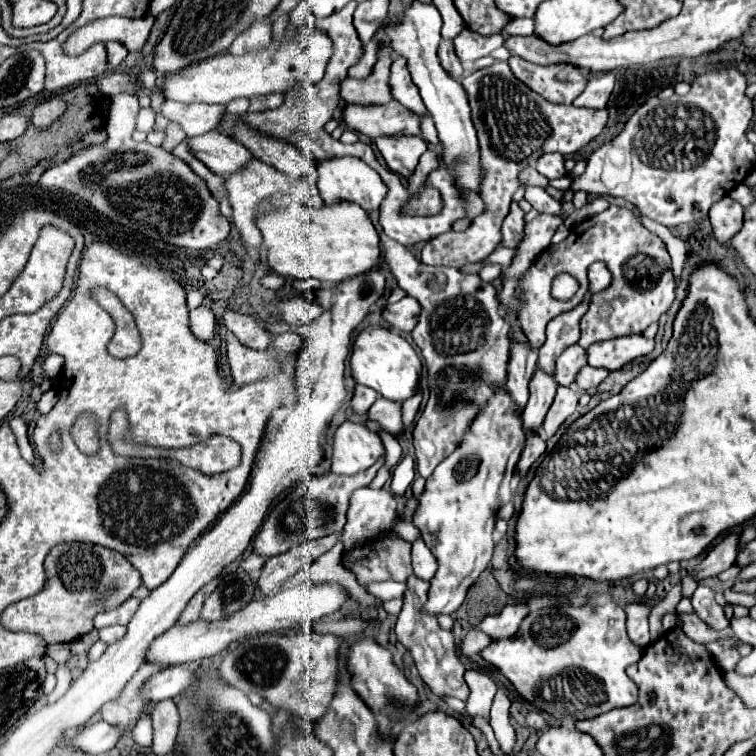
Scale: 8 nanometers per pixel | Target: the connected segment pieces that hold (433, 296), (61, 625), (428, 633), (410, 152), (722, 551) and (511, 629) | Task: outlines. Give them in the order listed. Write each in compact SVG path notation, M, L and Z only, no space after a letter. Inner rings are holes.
M369 212L369 216L377 224L375 230L381 238L383 264L391 268L397 284L421 304L419 322L411 338L425 358L431 396L413 430L413 446L417 472L431 476L435 466L463 442L471 420L475 420L479 408L495 394L495 388L505 388L507 360L511 358L509 324L499 316L499 300L489 282L451 266L427 266L419 262L405 246L383 236L379 212Z
M83 542L55 546L45 558L45 574L47 582L43 590L31 598L11 604L3 612L1 624L5 628L11 628L13 632L37 634L47 644L71 642L85 636L87 632L93 630L93 618L99 612L117 608L141 586L141 574L123 554L97 544L83 544ZM107 584L115 584L113 596L109 596L101 604L91 604L91 600Z
M409 576L405 604L403 604L403 610L401 610L401 614L397 618L397 626L395 626L397 640L411 652L415 666L419 670L419 676L423 678L423 682L431 688L431 692L435 696L439 696L439 698L449 696L449 698L459 698L459 700L467 702L469 688L467 688L467 682L463 680L463 662L457 656L453 632L439 628L437 620L419 612L421 604L427 600L427 590L429 590L429 582Z
M381 136L375 140L375 144L385 164L403 178L407 178L417 168L421 154L427 150L427 144L421 136Z
M727 536L725 540L721 540L719 544L715 544L711 548L711 554L707 558L703 558L701 566L691 576L695 576L701 582L709 576L717 576L719 572L731 568L735 562L735 556L737 556L735 548L737 548L737 536Z
M517 602L517 604L509 604L501 610L501 614L495 616L487 616L477 628L485 634L489 634L493 640L497 638L507 638L507 636L515 636L515 632L519 630L519 624L523 622L523 618L529 614L529 604L527 602Z

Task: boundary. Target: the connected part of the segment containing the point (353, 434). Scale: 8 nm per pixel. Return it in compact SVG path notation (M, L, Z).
M345 420L333 434L331 472L333 474L357 474L367 470L385 452L381 438L365 424Z

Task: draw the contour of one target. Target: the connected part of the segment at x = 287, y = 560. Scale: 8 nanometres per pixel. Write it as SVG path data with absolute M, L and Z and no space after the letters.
M325 536L319 540L311 540L305 544L299 544L279 556L273 556L265 562L261 576L257 580L257 586L261 588L263 594L273 594L281 588L281 584L291 578L295 572L299 572L301 568L307 568L311 562L315 562L321 554L325 554L327 550L331 550L337 542L337 536Z

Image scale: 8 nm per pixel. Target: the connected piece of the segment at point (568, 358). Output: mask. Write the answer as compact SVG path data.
M573 344L569 346L557 360L555 366L555 382L561 386L571 386L579 374L579 370L587 364L587 352L579 346Z

